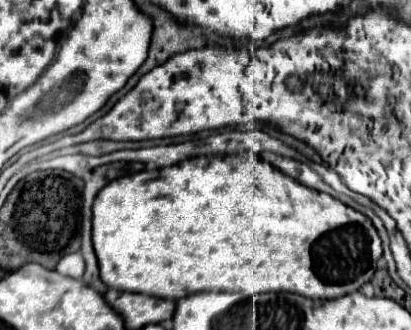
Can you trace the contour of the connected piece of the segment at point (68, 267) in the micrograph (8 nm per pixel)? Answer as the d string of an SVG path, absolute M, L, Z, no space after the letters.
M71 253L71 255L65 255L65 257L57 263L55 271L61 273L61 275L67 275L67 277L75 277L75 279L77 279L77 277L81 277L83 271L85 271L85 261L83 261L81 253Z

